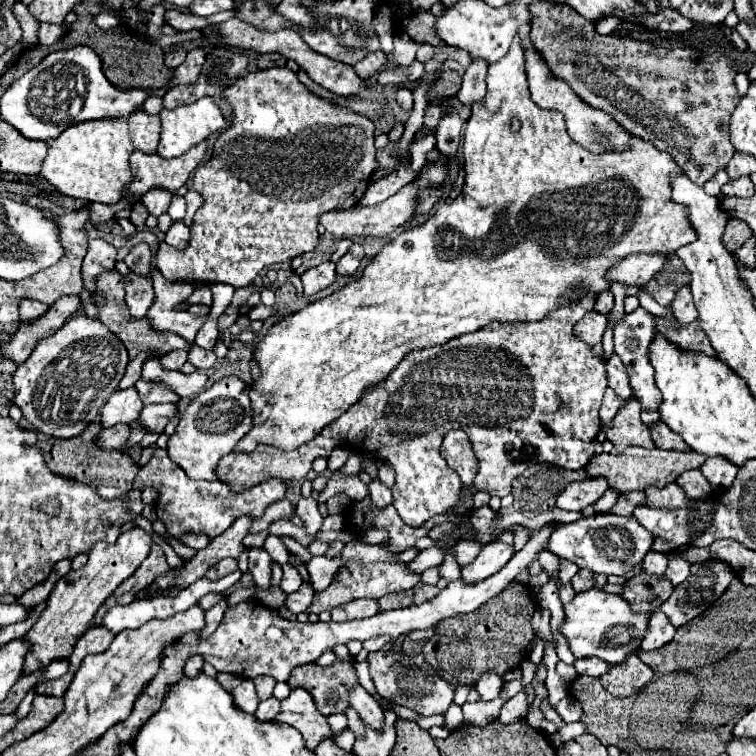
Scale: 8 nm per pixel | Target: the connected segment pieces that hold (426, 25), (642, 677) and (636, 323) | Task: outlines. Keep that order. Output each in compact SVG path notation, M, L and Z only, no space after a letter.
M423 11L423 13L417 13L415 17L411 17L407 23L405 23L405 33L415 39L417 43L429 43L433 47L443 47L445 41L439 37L437 33L437 27L435 27L435 15Z
M631 655L627 663L613 665L611 671L601 677L601 685L615 697L629 697L649 683L651 677L653 671L637 655Z
M643 307L625 315L623 323L619 323L615 329L615 353L621 357L621 361L627 367L627 373L631 379L631 389L633 389L633 399L639 401L641 409L645 409L645 411L659 409L659 389L655 387L651 363L647 359L647 347L651 345L651 339L653 339L653 315L649 315Z

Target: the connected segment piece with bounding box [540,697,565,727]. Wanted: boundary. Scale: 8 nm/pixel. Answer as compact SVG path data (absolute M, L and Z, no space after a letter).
M547 697L545 698L545 700L542 701L540 705L540 709L545 719L547 719L547 721L551 721L551 723L555 723L557 727L563 727L563 725L565 725L565 723L563 723L563 721L561 721L561 719L557 717L557 713L555 713L553 707L549 705Z

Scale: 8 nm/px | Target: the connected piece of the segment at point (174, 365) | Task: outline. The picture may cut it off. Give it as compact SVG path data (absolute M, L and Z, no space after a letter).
M175 349L169 351L161 357L161 367L167 371L179 371L179 367L187 361L187 351L185 349Z

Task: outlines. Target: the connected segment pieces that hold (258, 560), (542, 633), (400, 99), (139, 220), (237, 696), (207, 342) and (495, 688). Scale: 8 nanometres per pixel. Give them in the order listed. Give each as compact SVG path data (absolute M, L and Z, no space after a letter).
M249 549L249 571L259 589L271 587L271 557L265 549Z
M537 608L532 617L531 625L536 637L544 642L551 642L556 647L556 642L551 632L550 618L551 613L548 609Z
M401 87L401 89L397 91L397 103L399 103L405 111L411 113L411 109L413 109L413 95L411 95L411 91L405 89L405 87Z
M135 203L133 209L131 209L131 215L129 215L129 221L135 225L135 227L141 227L145 225L145 219L147 219L147 211L143 209L143 203Z
M245 679L239 687L235 687L231 691L231 697L233 697L233 705L245 713L255 713L255 707L259 705L259 697L255 693L255 685L251 679Z
M211 313L211 315L207 317L207 321L203 323L201 331L197 333L195 345L197 345L197 347L203 347L203 349L215 349L217 337L219 337L219 333L217 333L217 315Z
M489 671L489 673L481 675L481 679L475 683L475 689L477 689L477 693L481 695L483 701L491 701L491 699L499 697L501 685L503 685L501 677L499 677L497 673L491 673L491 671Z

